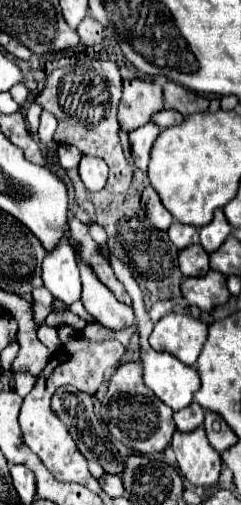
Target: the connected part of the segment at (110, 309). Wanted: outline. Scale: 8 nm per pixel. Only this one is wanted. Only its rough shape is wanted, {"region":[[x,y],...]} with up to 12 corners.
{"region":[[78,263],[82,303],[110,331],[132,327],[134,311]]}

